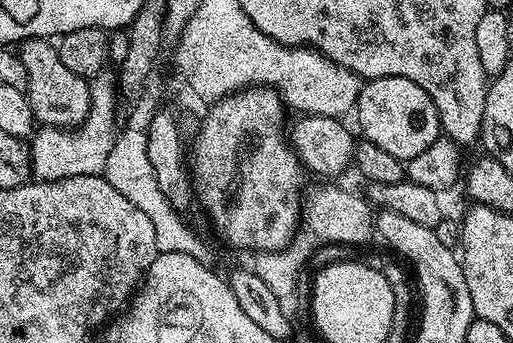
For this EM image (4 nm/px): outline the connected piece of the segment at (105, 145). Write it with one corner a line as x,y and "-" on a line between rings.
105,71
100,76
91,78
90,111
79,127
75,129
40,127
35,130
30,141
30,148
32,150
32,172
37,178
41,177
44,181
55,183
78,175
103,174
118,134
118,126
116,127
118,89
114,84
113,74
111,77
110,73

